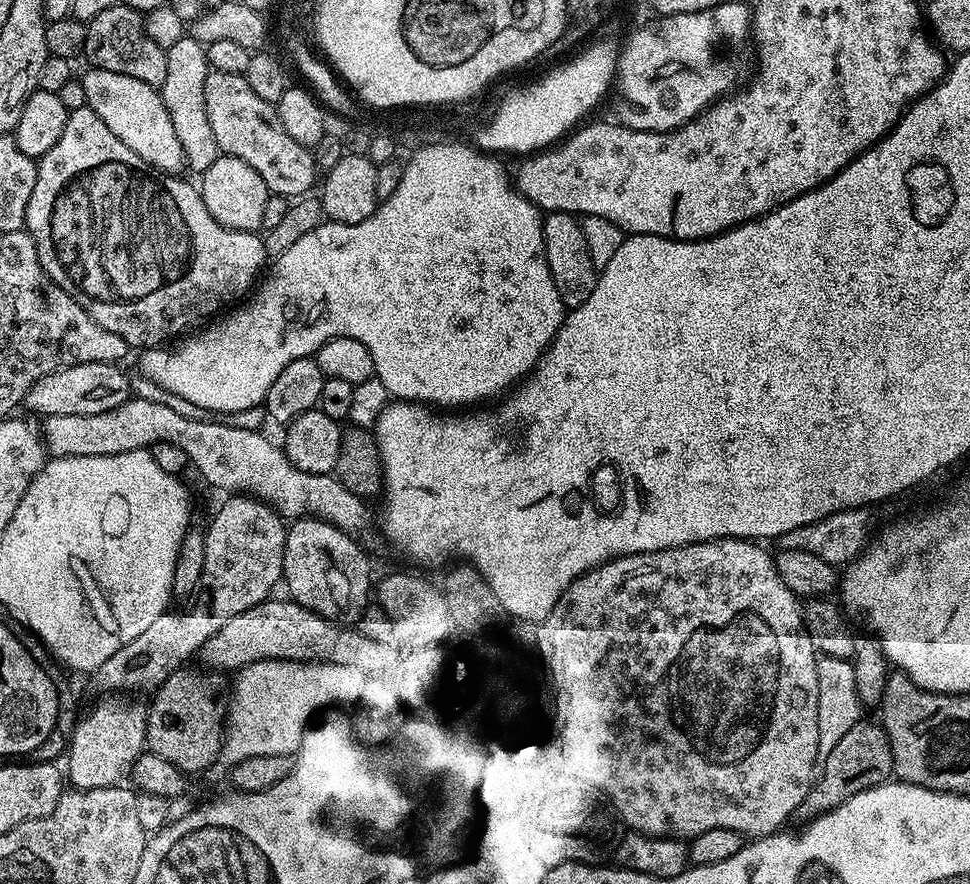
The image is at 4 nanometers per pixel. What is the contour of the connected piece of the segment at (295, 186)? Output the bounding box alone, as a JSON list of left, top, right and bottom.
[204,71,318,198]

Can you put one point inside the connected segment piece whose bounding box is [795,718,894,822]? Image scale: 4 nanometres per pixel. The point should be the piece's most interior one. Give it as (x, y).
(861, 759)

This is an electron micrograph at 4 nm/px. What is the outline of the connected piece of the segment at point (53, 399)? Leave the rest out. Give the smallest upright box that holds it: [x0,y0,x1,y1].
[23,364,130,418]

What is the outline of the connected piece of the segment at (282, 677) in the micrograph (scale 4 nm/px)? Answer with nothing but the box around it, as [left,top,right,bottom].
[218,660,362,766]

